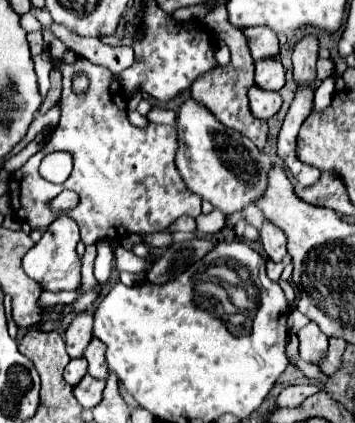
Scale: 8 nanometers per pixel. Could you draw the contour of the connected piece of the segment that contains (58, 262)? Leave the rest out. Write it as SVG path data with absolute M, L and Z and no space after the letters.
M69 215L57 217L47 231L43 233L41 241L23 257L23 269L29 277L39 281L45 291L63 291L75 289L81 283L81 259L75 251L79 243L79 227Z

